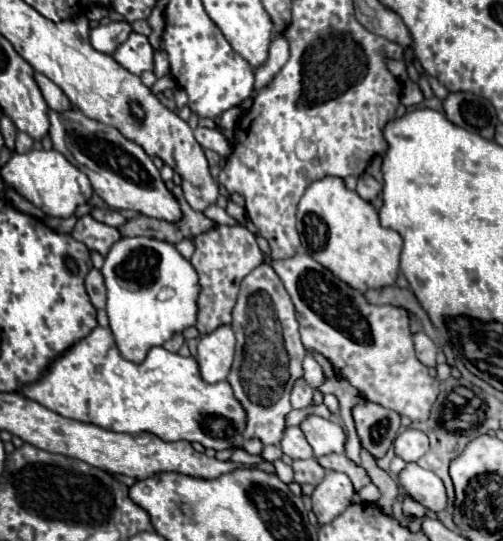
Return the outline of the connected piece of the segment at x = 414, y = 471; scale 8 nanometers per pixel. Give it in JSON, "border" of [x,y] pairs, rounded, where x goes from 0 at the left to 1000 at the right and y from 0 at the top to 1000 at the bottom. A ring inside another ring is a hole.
{"border":[[[811,856],[807,867],[791,878],[795,900],[811,908],[811,915],[839,930],[847,941],[875,948],[883,945],[891,930],[891,915],[883,904],[883,893],[875,882],[867,882],[859,871],[839,867],[827,856]]]}

